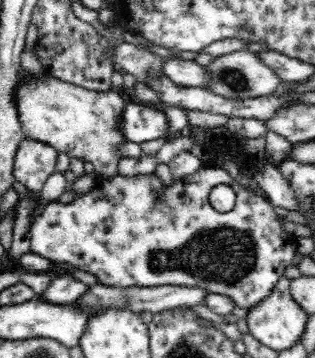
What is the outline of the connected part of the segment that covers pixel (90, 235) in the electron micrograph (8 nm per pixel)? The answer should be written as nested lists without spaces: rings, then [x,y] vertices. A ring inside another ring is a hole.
[[[204,166],[198,169],[194,175],[186,175],[182,179],[174,179],[172,184],[169,188],[165,187],[155,173],[130,175],[128,177],[124,177],[118,173],[108,178],[100,178],[97,176],[96,185],[92,191],[81,195],[69,203],[48,202],[42,207],[42,213],[33,219],[32,225],[30,226],[30,251],[46,259],[51,259],[58,263],[65,263],[69,268],[77,268],[90,272],[98,278],[98,283],[102,285],[122,288],[132,286],[158,287],[159,285],[200,286],[210,290],[212,294],[222,294],[232,298],[232,301],[236,302],[238,307],[247,310],[256,307],[256,303],[262,303],[262,299],[266,299],[272,293],[272,289],[274,289],[276,283],[284,276],[286,267],[293,265],[294,256],[297,254],[297,244],[295,241],[290,241],[288,238],[290,233],[285,232],[282,226],[280,226],[278,216],[276,215],[276,211],[274,211],[274,205],[268,199],[242,187],[242,185],[228,174],[228,171],[222,168]],[[216,185],[228,185],[236,193],[236,203],[230,211],[219,212],[210,205],[210,199],[208,197],[210,196],[212,187],[216,187]]]

